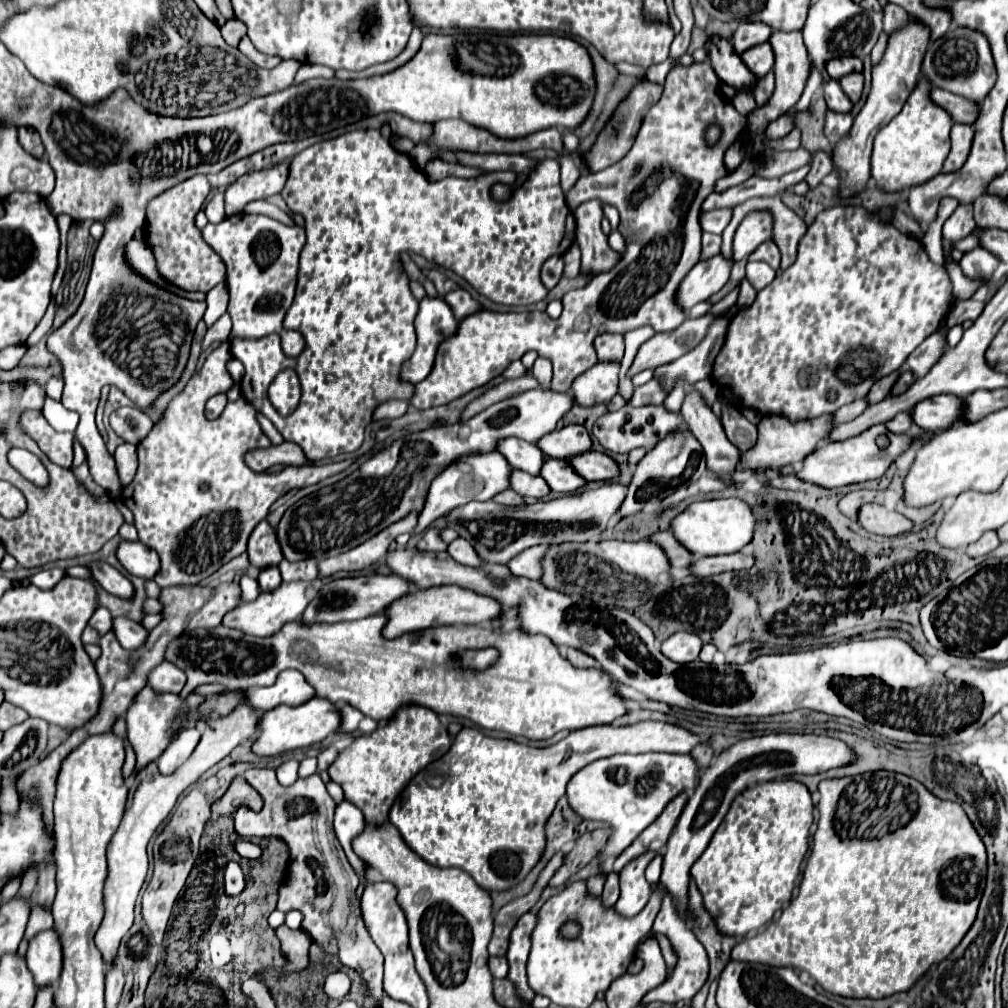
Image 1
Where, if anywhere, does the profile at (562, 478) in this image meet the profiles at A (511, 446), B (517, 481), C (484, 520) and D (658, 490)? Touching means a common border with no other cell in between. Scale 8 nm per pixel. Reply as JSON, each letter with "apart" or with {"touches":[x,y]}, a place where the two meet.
{"A":{"touches":[542,465]},"B":{"touches":[546,482]},"C":{"touches":[571,493]},"D":"apart"}

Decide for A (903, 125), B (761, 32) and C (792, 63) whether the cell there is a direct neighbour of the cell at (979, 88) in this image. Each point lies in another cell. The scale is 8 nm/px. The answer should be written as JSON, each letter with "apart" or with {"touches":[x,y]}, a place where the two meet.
{"A":{"touches":[928,80]},"B":"apart","C":"apart"}

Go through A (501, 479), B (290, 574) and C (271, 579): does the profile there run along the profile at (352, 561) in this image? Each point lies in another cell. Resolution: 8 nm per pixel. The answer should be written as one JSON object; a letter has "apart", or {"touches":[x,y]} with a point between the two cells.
{"A":{"touches":[415,525]},"B":{"touches":[318,570]},"C":"apart"}

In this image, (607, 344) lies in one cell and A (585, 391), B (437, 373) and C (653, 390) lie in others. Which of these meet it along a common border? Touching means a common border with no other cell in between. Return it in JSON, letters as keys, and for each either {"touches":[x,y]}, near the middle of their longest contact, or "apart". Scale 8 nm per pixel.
{"A":{"touches":[610,361]},"B":{"touches":[598,336]},"C":"apart"}

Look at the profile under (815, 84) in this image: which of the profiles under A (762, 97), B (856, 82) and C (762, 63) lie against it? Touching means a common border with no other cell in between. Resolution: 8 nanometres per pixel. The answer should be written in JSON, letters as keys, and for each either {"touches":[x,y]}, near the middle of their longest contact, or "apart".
{"A":"apart","B":"apart","C":"apart"}

